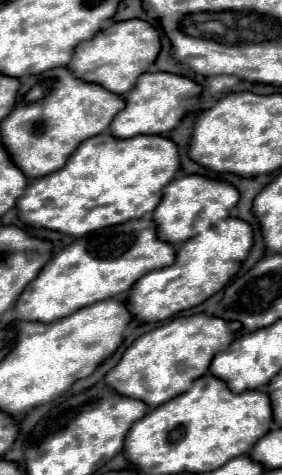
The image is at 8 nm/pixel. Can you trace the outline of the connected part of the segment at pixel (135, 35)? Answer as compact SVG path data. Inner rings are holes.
M124 20L124 22L110 22L104 30L100 30L94 40L80 44L80 48L74 52L70 68L74 74L86 82L96 82L110 92L126 94L136 86L136 80L140 74L148 72L158 54L162 50L160 42L160 30L154 28L146 20Z

